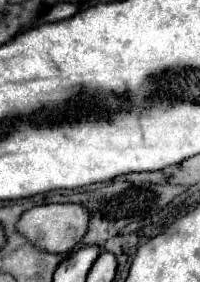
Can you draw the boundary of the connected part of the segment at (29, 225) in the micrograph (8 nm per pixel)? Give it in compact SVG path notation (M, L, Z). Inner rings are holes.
M46 204L24 212L16 228L34 246L48 250L52 254L64 254L64 252L70 252L84 238L88 230L88 222L90 222L90 212L82 204Z

